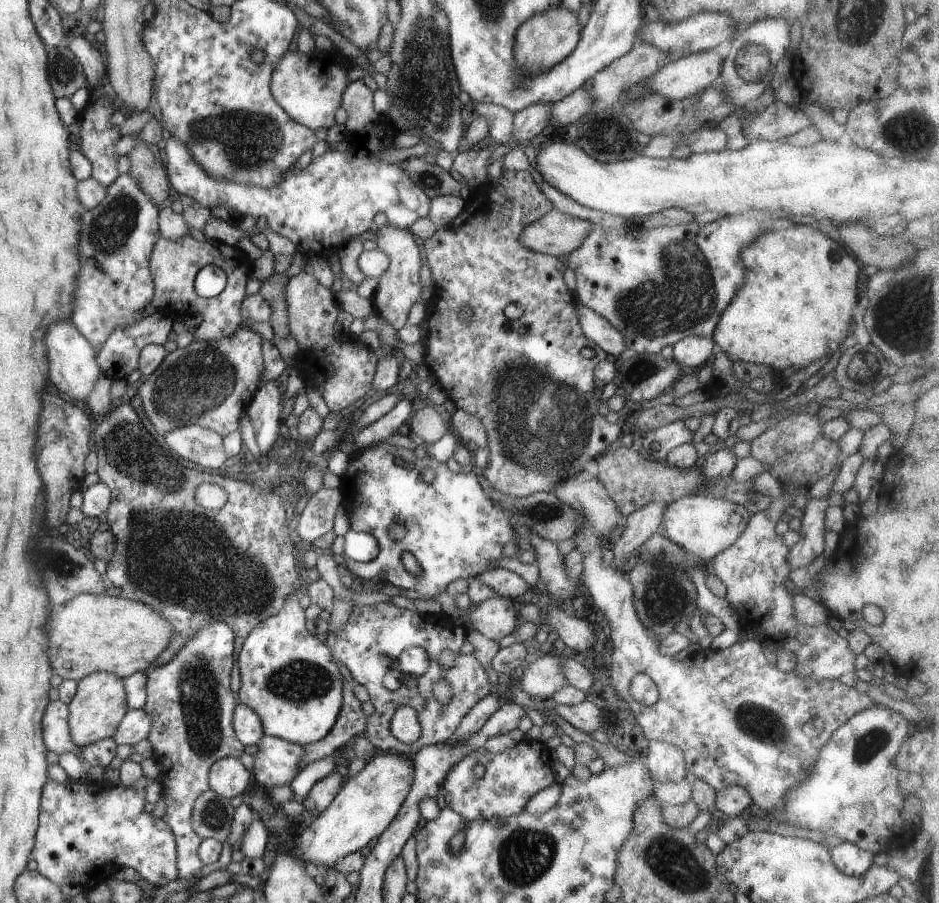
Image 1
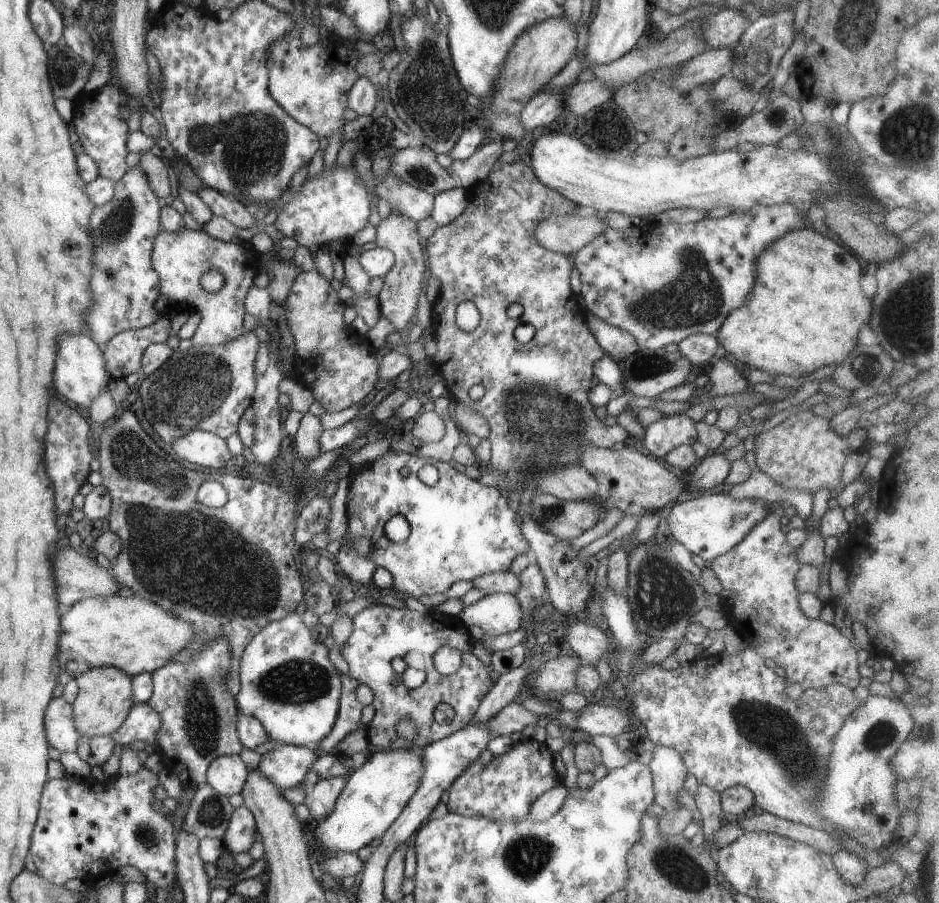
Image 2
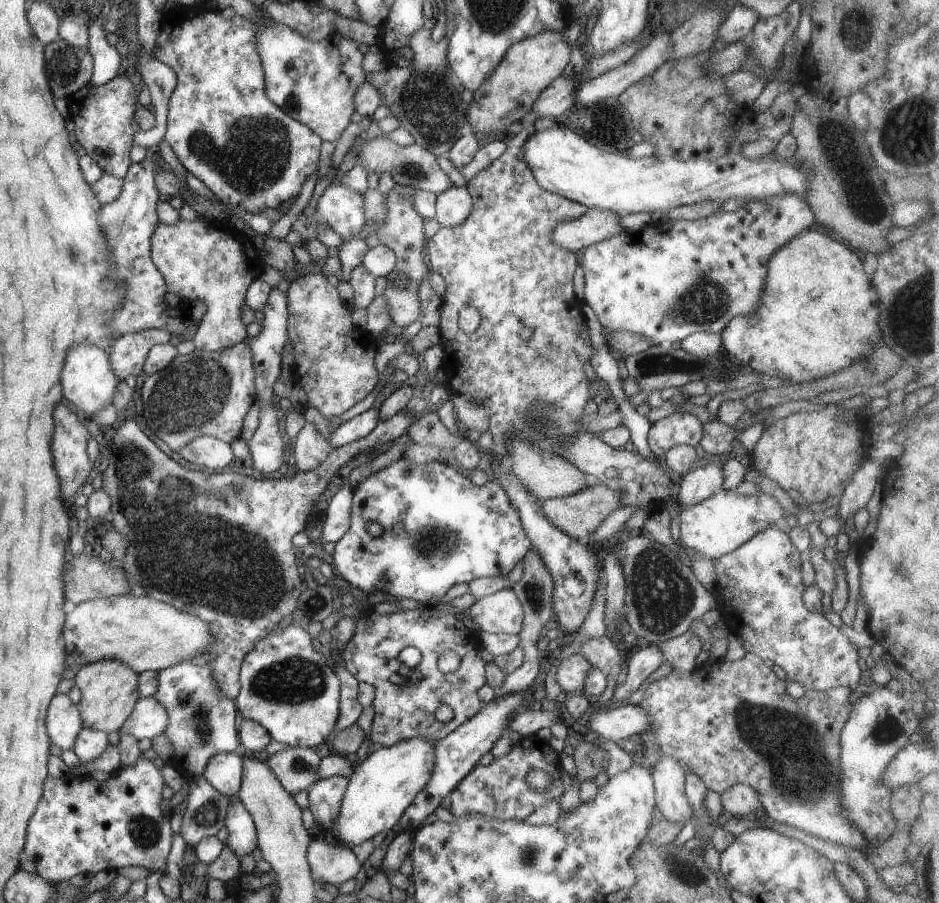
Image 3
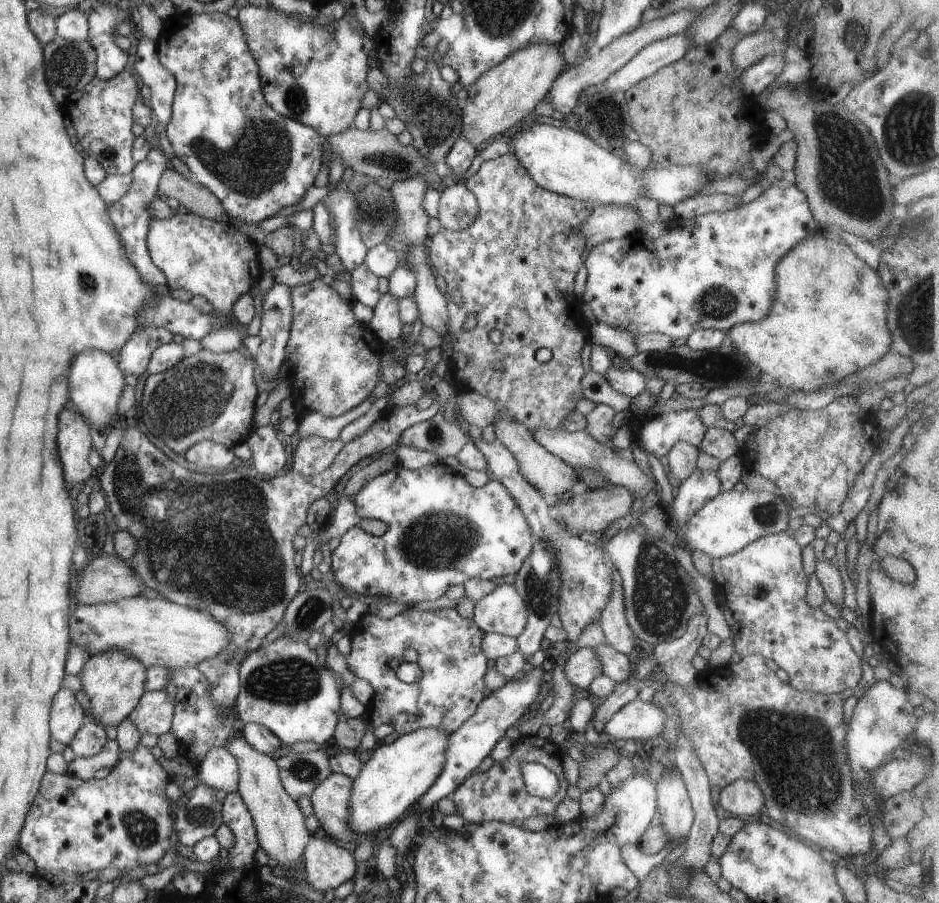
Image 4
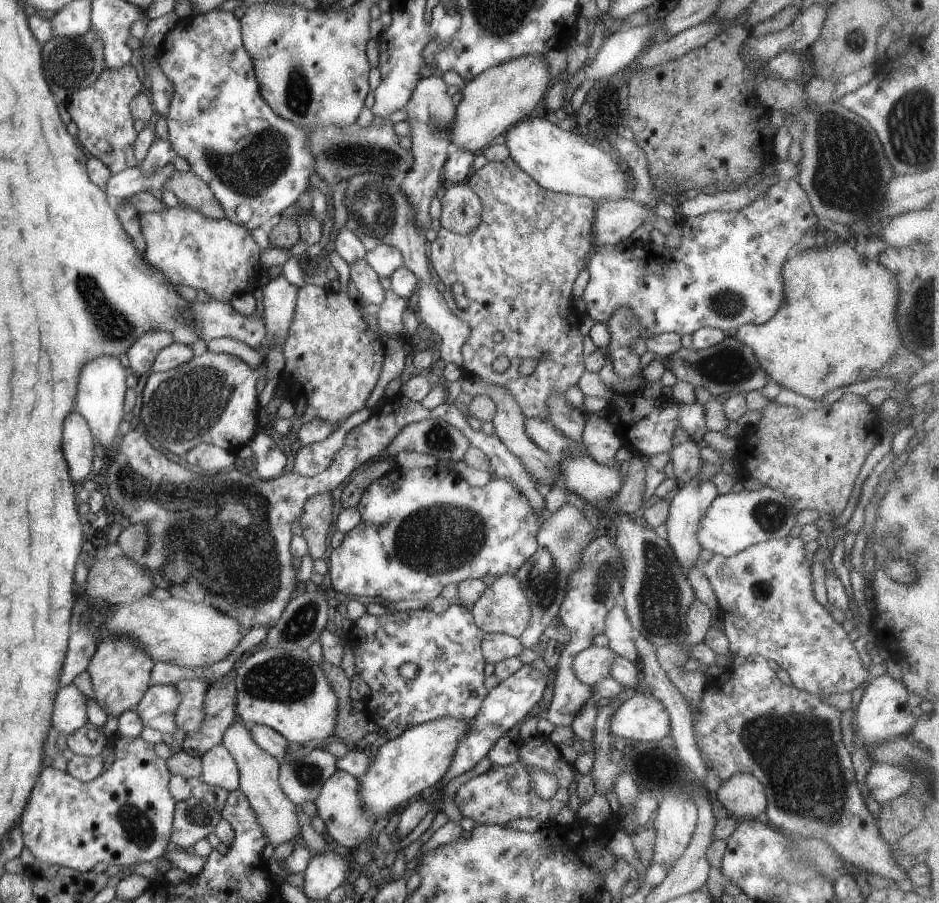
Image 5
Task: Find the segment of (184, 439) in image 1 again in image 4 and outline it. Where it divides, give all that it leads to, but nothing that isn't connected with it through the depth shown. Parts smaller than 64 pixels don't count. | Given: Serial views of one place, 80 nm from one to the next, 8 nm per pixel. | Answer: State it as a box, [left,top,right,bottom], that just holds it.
[181,440,233,472]

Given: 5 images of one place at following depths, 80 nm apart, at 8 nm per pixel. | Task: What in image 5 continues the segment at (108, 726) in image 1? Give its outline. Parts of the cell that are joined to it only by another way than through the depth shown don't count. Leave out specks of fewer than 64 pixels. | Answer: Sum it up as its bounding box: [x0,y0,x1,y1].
[86,635,155,717]

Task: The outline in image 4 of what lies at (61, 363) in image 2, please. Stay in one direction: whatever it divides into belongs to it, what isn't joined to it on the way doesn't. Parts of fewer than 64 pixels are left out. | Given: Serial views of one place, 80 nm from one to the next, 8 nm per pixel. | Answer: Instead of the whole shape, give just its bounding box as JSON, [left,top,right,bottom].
[69,349,124,433]

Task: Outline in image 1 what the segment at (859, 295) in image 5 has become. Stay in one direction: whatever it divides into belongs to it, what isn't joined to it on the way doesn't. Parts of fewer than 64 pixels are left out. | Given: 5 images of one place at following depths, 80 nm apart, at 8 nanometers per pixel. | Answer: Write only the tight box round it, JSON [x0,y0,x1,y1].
[710,224,859,371]

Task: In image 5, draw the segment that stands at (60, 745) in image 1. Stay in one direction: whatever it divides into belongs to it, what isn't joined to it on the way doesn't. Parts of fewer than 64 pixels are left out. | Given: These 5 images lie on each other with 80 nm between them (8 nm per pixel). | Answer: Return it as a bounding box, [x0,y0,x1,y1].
[51,683,87,736]

